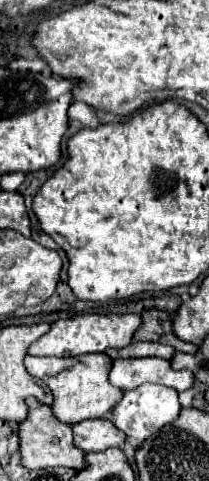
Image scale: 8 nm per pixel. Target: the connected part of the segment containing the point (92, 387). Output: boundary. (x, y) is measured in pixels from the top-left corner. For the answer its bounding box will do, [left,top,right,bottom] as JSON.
[24,352,122,424]

